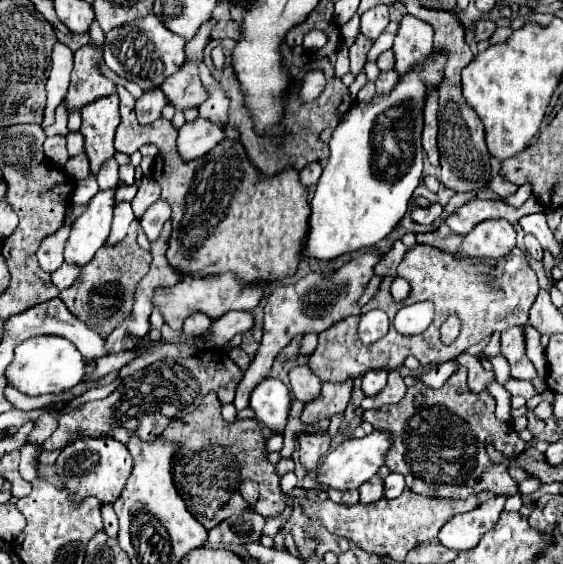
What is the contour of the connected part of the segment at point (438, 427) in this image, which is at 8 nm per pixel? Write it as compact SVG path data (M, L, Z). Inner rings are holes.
M459 366L443 388L431 390L425 386L413 386L407 390L399 404L383 406L379 410L367 410L365 420L375 430L391 434L391 446L385 456L385 466L391 472L405 476L405 484L411 492L427 498L451 498L465 500L481 490L491 490L495 495L508 497L516 494L518 484L509 474L507 462L493 464L485 450L485 438L493 436L495 448L507 458L515 458L525 450L525 442L503 420L495 416L495 398L489 392L473 394L467 388L467 370ZM423 394L425 402L415 406L415 396Z

